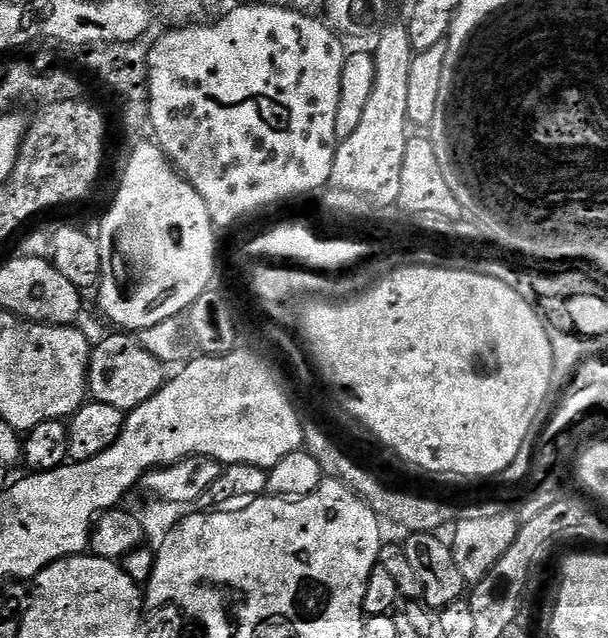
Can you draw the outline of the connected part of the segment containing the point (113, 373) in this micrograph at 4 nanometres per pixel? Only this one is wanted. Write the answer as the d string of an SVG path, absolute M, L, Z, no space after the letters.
M114 332L102 343L95 345L90 352L90 363L86 373L88 394L95 402L112 404L112 408L120 408L129 412L140 404L144 404L164 385L163 363L141 346L137 337L126 332Z

